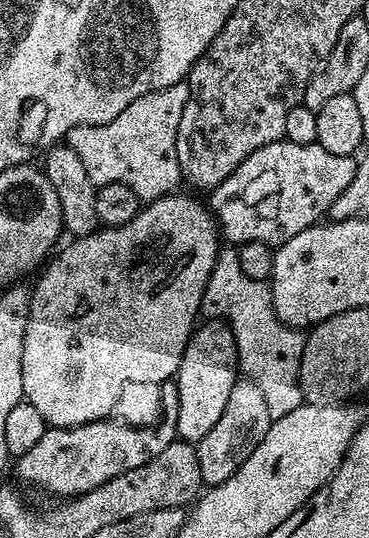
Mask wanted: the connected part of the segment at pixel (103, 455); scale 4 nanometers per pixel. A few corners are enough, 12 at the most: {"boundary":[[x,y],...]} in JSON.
{"boundary":[[177,382],[162,418],[50,427],[17,456],[50,497],[83,495],[178,439]]}

